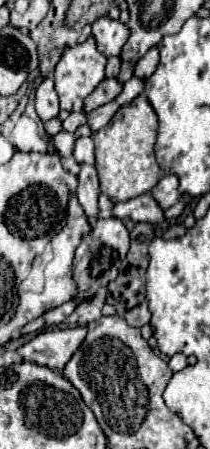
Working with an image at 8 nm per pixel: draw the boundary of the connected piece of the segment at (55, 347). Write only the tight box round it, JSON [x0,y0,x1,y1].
[17,326,87,372]

